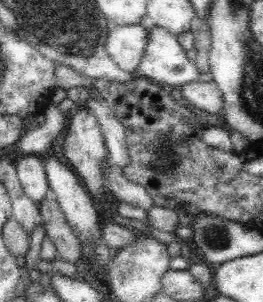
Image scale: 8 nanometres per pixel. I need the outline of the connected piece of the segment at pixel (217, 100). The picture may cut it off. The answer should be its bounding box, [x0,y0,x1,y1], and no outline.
[182,82,224,115]

